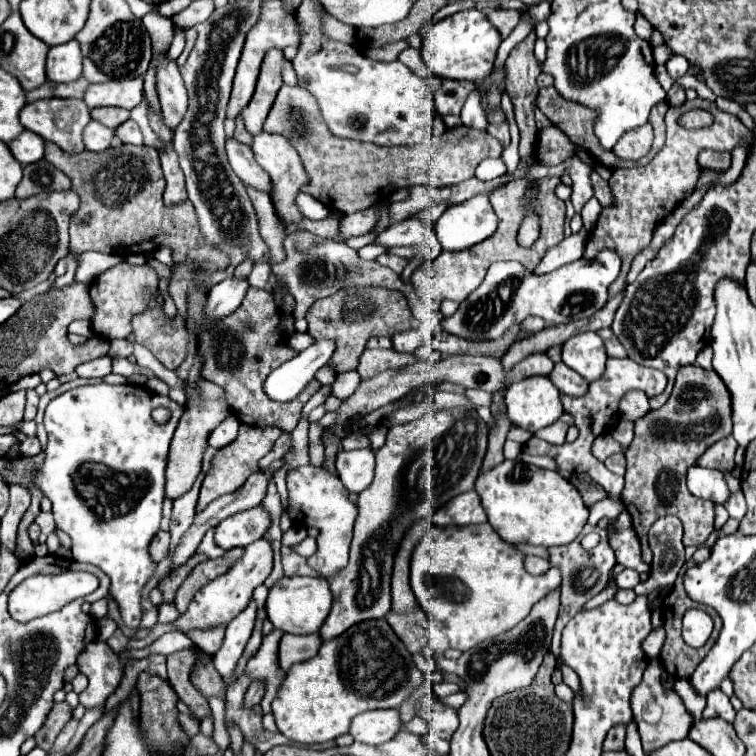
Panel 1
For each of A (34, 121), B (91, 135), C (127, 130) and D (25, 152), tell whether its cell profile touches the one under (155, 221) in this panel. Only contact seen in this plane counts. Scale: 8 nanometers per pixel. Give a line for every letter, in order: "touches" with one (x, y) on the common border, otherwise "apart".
A: touches (62, 149)
B: touches (97, 151)
C: touches (133, 143)
D: touches (44, 149)

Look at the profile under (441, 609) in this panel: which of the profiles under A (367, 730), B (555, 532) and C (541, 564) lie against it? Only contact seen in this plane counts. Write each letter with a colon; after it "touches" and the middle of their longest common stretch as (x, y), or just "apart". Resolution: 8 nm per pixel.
A: apart
B: touches (499, 535)
C: touches (532, 573)

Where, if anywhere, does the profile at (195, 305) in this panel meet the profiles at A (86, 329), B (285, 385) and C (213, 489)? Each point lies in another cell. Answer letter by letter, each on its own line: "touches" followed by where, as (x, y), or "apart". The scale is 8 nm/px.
A: apart
B: touches (290, 399)
C: touches (262, 427)

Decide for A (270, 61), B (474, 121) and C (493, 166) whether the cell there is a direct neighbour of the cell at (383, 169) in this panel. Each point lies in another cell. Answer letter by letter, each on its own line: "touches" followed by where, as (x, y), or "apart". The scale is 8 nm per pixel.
A: touches (271, 107)
B: touches (474, 127)
C: touches (482, 160)

